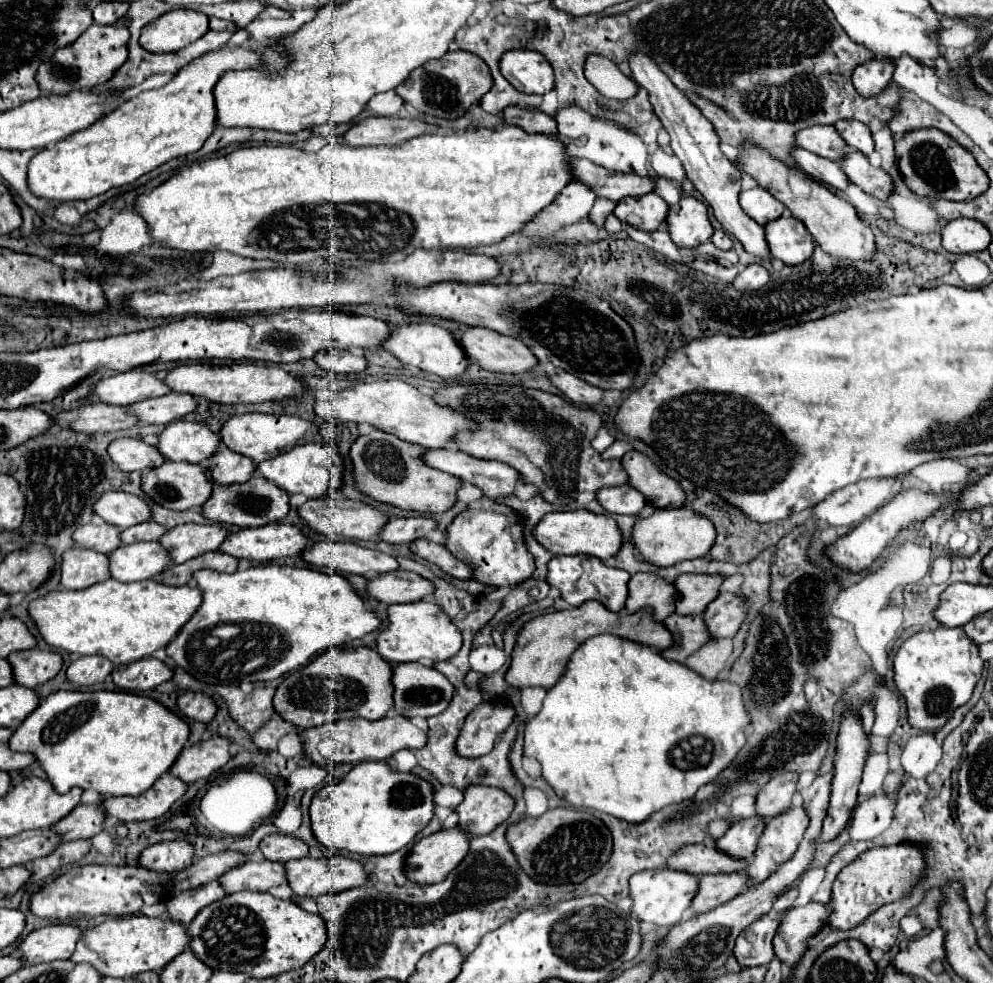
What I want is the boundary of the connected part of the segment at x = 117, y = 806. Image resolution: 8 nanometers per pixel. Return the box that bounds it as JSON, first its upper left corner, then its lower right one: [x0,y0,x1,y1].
[104,771,188,821]

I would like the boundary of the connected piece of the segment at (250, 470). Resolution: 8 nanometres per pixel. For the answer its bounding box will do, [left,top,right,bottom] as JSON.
[206,447,256,483]

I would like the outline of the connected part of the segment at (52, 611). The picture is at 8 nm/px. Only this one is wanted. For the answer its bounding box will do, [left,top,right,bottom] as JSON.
[30,579,202,665]

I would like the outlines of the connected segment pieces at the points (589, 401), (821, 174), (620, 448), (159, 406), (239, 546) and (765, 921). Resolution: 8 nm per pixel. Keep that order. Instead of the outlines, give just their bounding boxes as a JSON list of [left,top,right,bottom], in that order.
[[548,373,604,407],[790,147,850,189],[602,441,632,459],[130,393,198,425],[220,523,308,563],[734,913,784,967]]

